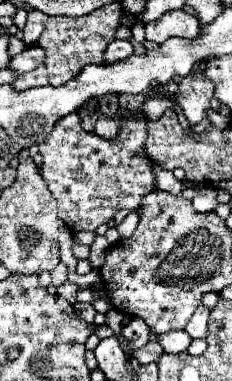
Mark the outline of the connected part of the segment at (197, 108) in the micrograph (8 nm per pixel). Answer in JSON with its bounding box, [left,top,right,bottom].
[150,76,214,126]

